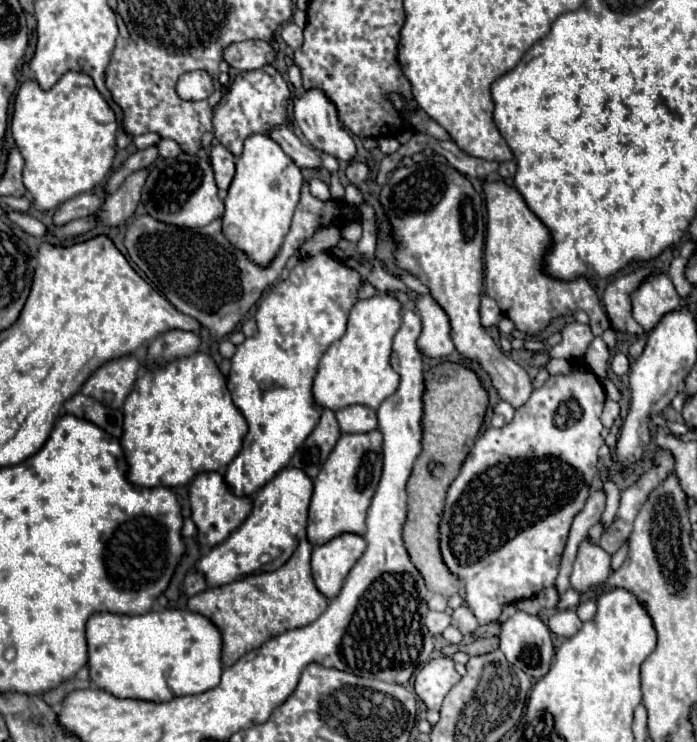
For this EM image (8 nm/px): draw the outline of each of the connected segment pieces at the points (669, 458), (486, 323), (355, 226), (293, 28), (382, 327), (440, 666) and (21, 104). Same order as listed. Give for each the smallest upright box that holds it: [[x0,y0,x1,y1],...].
[[612,450,674,542],[480,294,502,328],[341,222,362,243],[282,22,302,48],[314,292,402,410],[414,656,462,710],[10,70,116,210]]

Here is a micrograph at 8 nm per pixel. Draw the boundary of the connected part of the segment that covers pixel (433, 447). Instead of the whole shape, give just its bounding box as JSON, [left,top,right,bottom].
[404,362,488,596]

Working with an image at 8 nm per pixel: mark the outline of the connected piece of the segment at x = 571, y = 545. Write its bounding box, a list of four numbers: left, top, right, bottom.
[556,490,606,594]

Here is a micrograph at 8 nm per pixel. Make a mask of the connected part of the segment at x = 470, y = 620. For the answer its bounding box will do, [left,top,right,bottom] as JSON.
[452,604,478,634]

